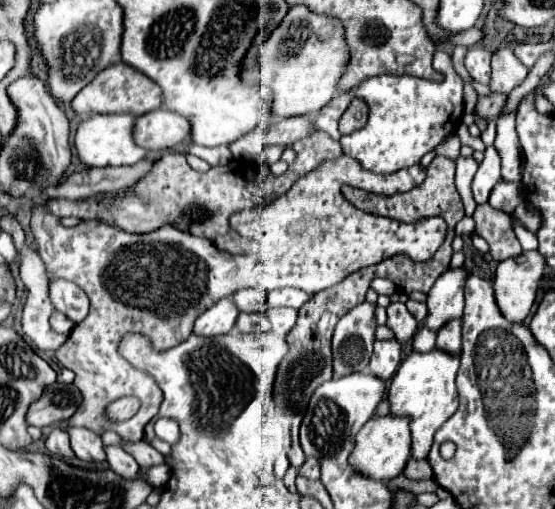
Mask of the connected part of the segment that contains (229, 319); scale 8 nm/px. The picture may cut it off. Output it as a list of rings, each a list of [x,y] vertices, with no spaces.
[[[225,297],[197,317],[193,335],[199,335],[199,337],[227,335],[233,329],[237,315],[239,315],[237,307],[233,305],[233,301],[229,297]]]

